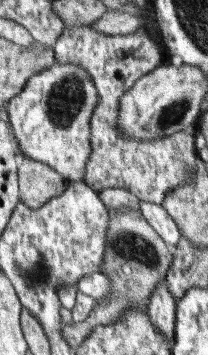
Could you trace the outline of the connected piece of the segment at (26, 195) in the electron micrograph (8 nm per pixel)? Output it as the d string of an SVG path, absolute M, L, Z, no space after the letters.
M27 155L20 167L20 197L27 207L36 209L49 199L61 195L67 187L67 180L45 162Z

